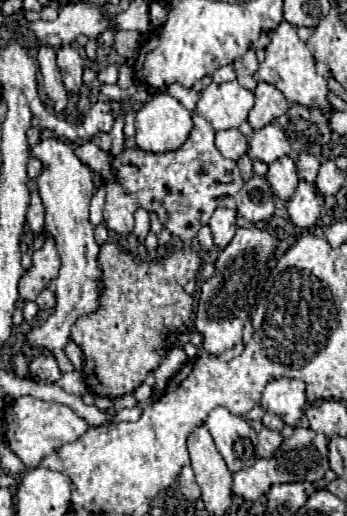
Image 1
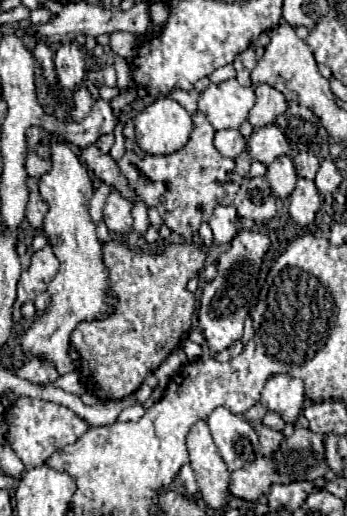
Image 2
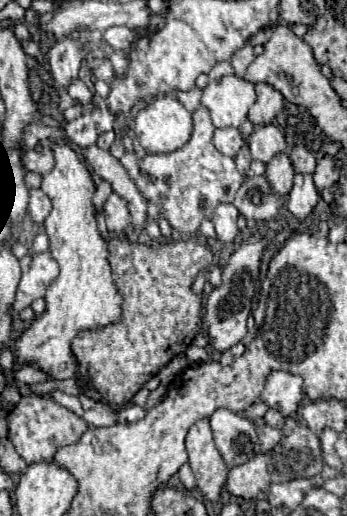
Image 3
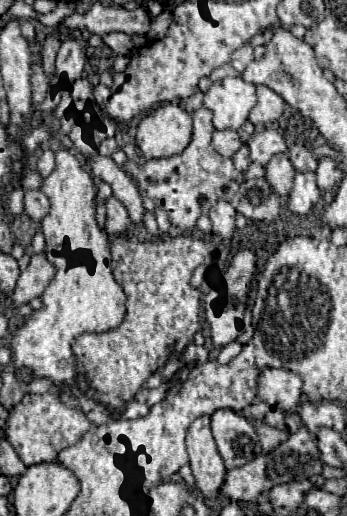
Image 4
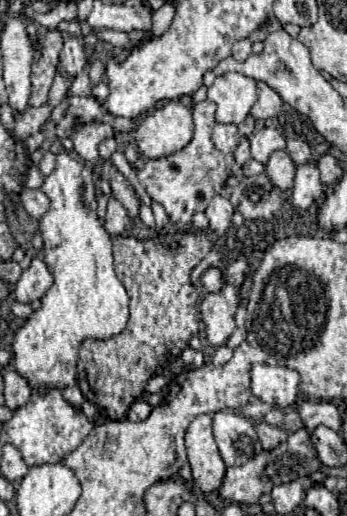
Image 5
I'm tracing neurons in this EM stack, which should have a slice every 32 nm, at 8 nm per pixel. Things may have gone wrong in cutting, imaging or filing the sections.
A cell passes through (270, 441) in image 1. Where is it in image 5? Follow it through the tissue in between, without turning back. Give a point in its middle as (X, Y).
(270, 438)

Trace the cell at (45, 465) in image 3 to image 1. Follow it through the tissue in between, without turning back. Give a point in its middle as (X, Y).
(44, 496)

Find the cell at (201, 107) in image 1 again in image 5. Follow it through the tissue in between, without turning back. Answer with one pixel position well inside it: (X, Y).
(234, 94)

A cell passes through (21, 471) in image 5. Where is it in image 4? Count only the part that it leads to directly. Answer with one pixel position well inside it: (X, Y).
(10, 464)

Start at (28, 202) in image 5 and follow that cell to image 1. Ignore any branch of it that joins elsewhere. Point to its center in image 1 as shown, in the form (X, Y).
(36, 218)

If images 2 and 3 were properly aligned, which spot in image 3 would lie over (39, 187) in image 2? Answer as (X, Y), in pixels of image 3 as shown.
(41, 185)

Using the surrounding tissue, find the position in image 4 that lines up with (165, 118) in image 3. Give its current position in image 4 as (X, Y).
(165, 122)

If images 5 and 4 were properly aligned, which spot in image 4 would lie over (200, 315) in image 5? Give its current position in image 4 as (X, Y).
(206, 313)

